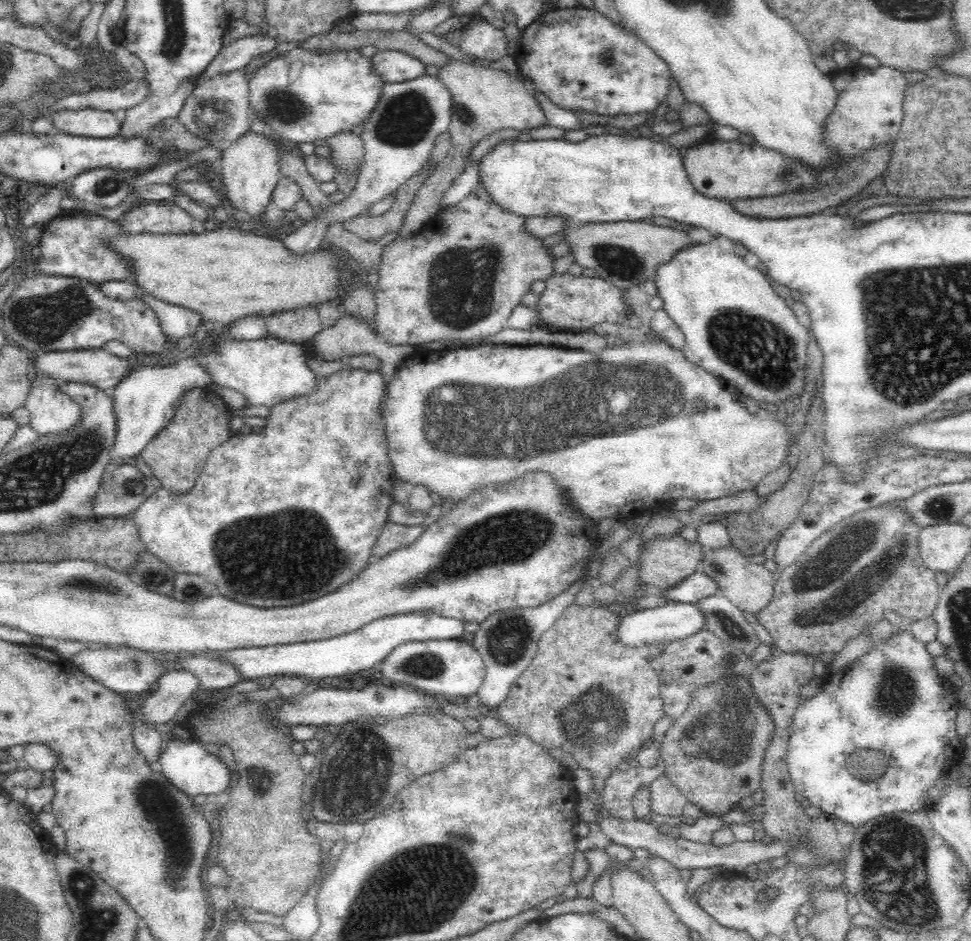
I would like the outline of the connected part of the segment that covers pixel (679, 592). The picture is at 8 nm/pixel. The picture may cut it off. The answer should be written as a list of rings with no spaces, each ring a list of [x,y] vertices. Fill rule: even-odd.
[[[701,570],[684,578],[678,586],[663,592],[668,601],[697,604],[700,600],[719,594],[718,585]]]

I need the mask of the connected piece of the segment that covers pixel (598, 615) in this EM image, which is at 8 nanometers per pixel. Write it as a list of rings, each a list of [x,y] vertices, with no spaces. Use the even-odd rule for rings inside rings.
[[[573,603],[561,615],[556,627],[544,632],[532,664],[514,680],[510,694],[496,709],[499,719],[513,732],[528,735],[545,749],[561,748],[572,754],[579,768],[591,772],[593,791],[597,794],[593,810],[598,814],[602,808],[604,780],[627,759],[628,754],[642,748],[652,736],[654,723],[663,718],[664,702],[658,675],[646,659],[645,652],[636,646],[620,643],[619,616],[596,603],[586,607]]]

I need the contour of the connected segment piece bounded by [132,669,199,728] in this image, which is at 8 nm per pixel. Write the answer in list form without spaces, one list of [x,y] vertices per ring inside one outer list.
[[[172,669],[165,672],[157,682],[158,690],[151,694],[140,710],[142,720],[138,721],[132,716],[132,728],[142,722],[149,722],[147,724],[152,726],[170,722],[180,710],[180,706],[199,688],[196,676],[182,670]]]

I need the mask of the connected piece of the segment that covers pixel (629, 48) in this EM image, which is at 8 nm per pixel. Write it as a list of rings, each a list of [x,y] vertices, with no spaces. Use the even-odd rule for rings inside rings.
[[[584,6],[557,7],[542,12],[520,31],[513,56],[519,71],[532,79],[538,93],[548,97],[554,105],[570,111],[609,116],[653,113],[666,101],[670,91],[671,73],[665,60],[628,28]]]

